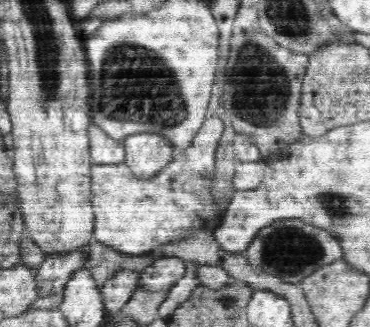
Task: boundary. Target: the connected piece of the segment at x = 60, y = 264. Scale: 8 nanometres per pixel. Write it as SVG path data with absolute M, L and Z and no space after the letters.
M82 251L66 256L45 256L40 266L33 269L36 294L38 297L46 297L64 290L74 273L81 271L84 265Z

